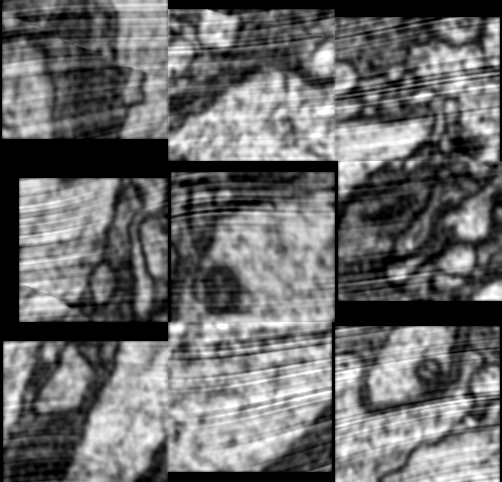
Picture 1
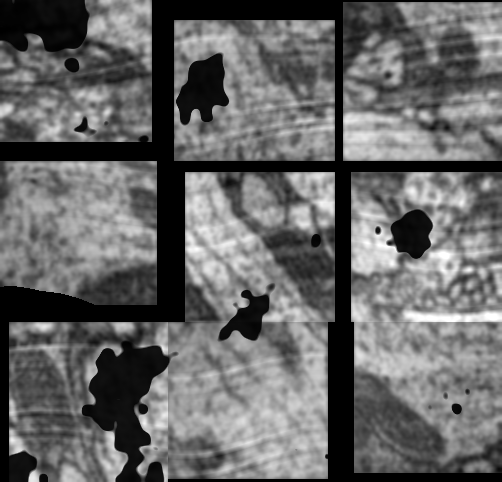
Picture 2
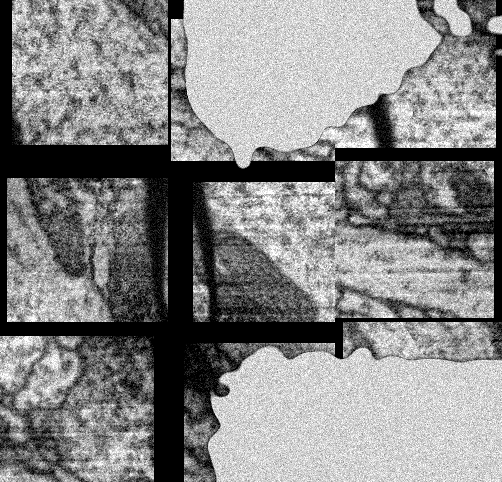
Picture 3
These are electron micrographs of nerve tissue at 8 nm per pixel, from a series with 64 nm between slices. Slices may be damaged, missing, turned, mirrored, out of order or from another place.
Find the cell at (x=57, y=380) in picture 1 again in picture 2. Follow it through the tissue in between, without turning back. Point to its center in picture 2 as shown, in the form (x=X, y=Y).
(x=256, y=199)

